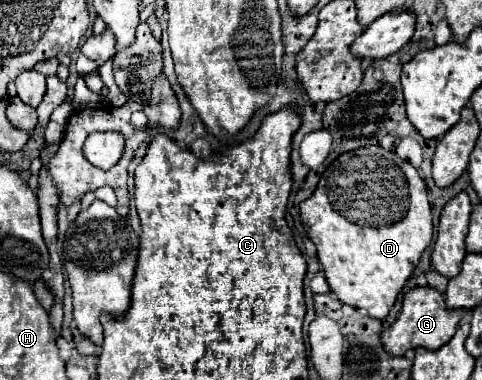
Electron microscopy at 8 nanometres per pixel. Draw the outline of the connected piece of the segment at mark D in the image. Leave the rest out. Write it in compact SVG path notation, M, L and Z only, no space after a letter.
M364 146L364 148L358 148L356 152L346 152L346 154L340 154L326 170L324 174L320 176L320 182L318 182L318 188L314 190L314 194L304 200L300 204L300 220L302 220L302 226L304 226L304 232L306 236L316 244L316 250L318 250L318 262L322 266L322 272L330 284L330 292L336 294L336 298L344 304L350 304L358 310L364 310L370 318L386 318L386 314L390 312L390 308L394 306L396 302L396 296L398 292L402 290L402 286L406 284L406 280L410 278L410 274L414 272L414 266L416 262L420 260L422 252L426 250L426 246L432 242L432 210L430 210L430 200L428 200L428 192L426 192L426 182L422 180L422 176L418 174L418 170L398 158L396 152L390 152L390 150L384 150L380 146Z

